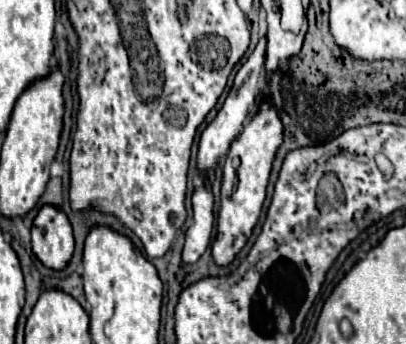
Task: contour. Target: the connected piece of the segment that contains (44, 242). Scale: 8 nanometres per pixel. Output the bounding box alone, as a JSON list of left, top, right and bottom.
[31,204,73,270]

